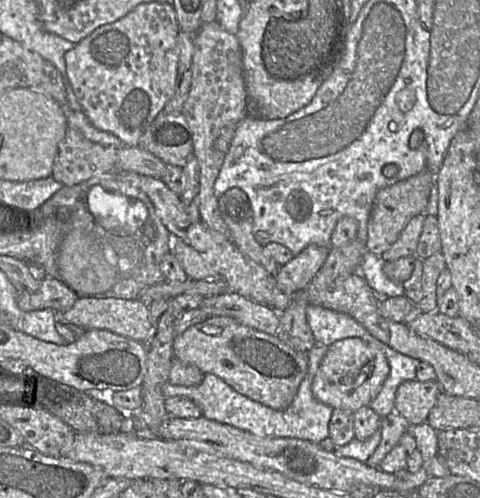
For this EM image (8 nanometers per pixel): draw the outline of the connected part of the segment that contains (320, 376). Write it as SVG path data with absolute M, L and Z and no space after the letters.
M358 337L343 338L328 346L312 380L312 394L333 409L347 409L355 413L359 408L368 406L378 394L389 370L388 360L380 349Z

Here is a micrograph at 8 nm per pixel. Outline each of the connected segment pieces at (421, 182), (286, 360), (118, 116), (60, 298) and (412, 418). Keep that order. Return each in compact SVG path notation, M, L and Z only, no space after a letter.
M425 169L377 191L368 221L366 250L381 256L398 239L401 231L414 216L425 214L435 178L433 173Z
M228 316L208 317L175 336L173 358L197 366L203 374L211 373L218 376L238 393L275 410L284 410L292 403L308 371L306 353L296 351L276 335L247 327Z
M148 2L137 6L122 19L96 29L65 53L69 83L82 111L95 128L115 135L124 146L138 146L147 127L163 111L175 93L179 32L180 27L172 4Z
M43 276L36 292L18 292L17 304L23 313L45 308L65 312L78 298L77 293L63 282L51 276Z
M404 381L396 390L394 411L402 415L411 426L424 423L440 391L437 381Z

